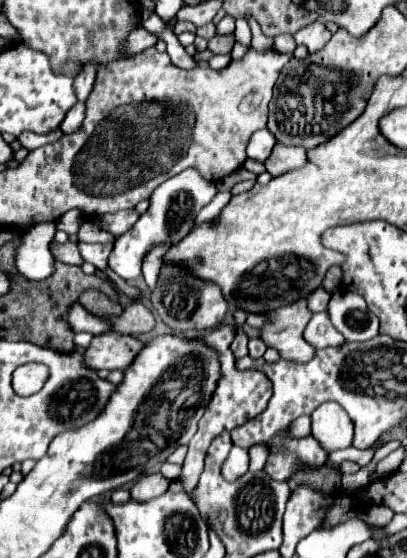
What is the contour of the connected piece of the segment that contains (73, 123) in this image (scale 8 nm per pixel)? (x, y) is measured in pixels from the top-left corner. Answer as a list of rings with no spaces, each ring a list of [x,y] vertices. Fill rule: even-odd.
[[[75,103],[75,107],[71,111],[67,111],[65,121],[59,125],[59,129],[63,133],[73,133],[81,127],[81,121],[85,117],[85,103]]]

